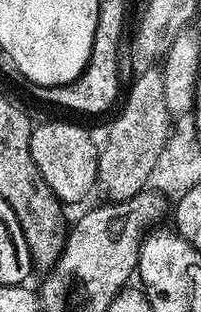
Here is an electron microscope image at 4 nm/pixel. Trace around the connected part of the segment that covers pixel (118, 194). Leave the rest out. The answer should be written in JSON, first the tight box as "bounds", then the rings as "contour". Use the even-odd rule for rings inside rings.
{"bounds":[97,71,172,202],"contour":[[[161,71],[144,72],[137,79],[131,86],[130,93],[127,96],[125,93],[122,113],[111,122],[110,133],[107,134],[106,141],[101,141],[98,154],[97,187],[100,192],[102,188],[108,199],[118,200],[117,202],[128,201],[147,187],[152,166],[172,135],[172,117],[165,105]]]}

